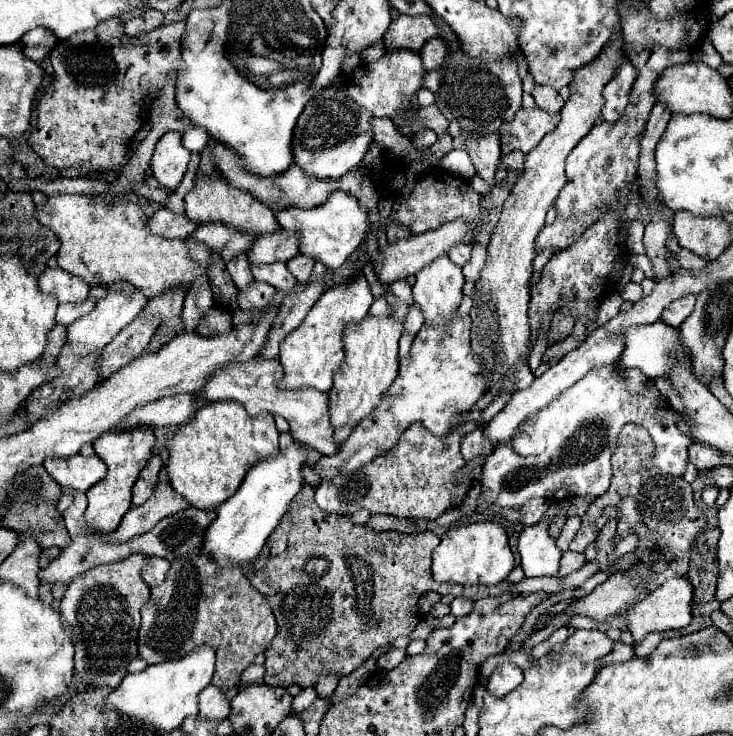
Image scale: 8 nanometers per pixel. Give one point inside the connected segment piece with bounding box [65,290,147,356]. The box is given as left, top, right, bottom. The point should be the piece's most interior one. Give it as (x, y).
(86, 335)

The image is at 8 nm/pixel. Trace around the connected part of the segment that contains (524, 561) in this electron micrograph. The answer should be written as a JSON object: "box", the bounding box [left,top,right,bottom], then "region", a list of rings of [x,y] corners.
{"box":[517,520,561,576],"region":[[[541,520],[533,526],[523,526],[517,550],[521,556],[521,566],[525,576],[559,576],[561,550],[547,532],[547,522]]]}

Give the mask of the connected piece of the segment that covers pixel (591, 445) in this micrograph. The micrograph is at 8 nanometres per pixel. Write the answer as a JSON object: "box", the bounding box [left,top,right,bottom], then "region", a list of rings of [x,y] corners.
{"box":[479,368,689,516],"region":[[[595,368],[573,388],[565,390],[549,408],[529,416],[517,434],[539,440],[537,454],[521,456],[513,444],[503,444],[485,458],[481,470],[479,504],[485,516],[495,516],[501,508],[521,508],[531,498],[561,502],[573,496],[597,498],[607,492],[611,480],[611,454],[617,434],[627,424],[641,424],[653,440],[661,440],[661,472],[681,476],[689,464],[689,434],[677,428],[677,412],[661,398],[655,384],[637,369]]]}

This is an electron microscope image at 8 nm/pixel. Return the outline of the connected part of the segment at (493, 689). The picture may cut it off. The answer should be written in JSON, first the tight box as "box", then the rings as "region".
{"box":[487,662,523,698],"region":[[[505,662],[505,664],[497,666],[495,672],[489,676],[487,690],[495,698],[501,698],[501,696],[509,694],[513,688],[517,688],[521,684],[521,680],[523,680],[523,672],[517,666]]]}

